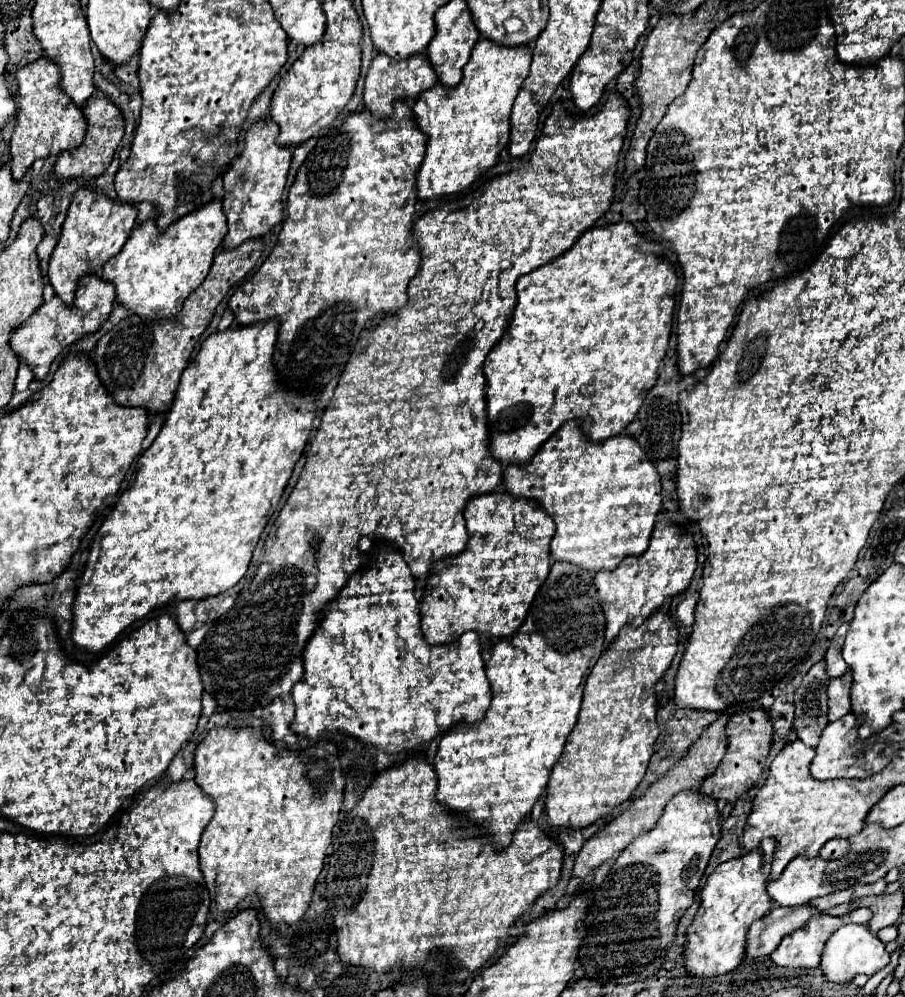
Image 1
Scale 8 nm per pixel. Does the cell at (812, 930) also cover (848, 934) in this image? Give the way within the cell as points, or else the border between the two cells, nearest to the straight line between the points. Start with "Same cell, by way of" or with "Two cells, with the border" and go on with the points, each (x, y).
Two cells, with the border (818, 968), (823, 949), (829, 937), (839, 927), (851, 923), (869, 925)

